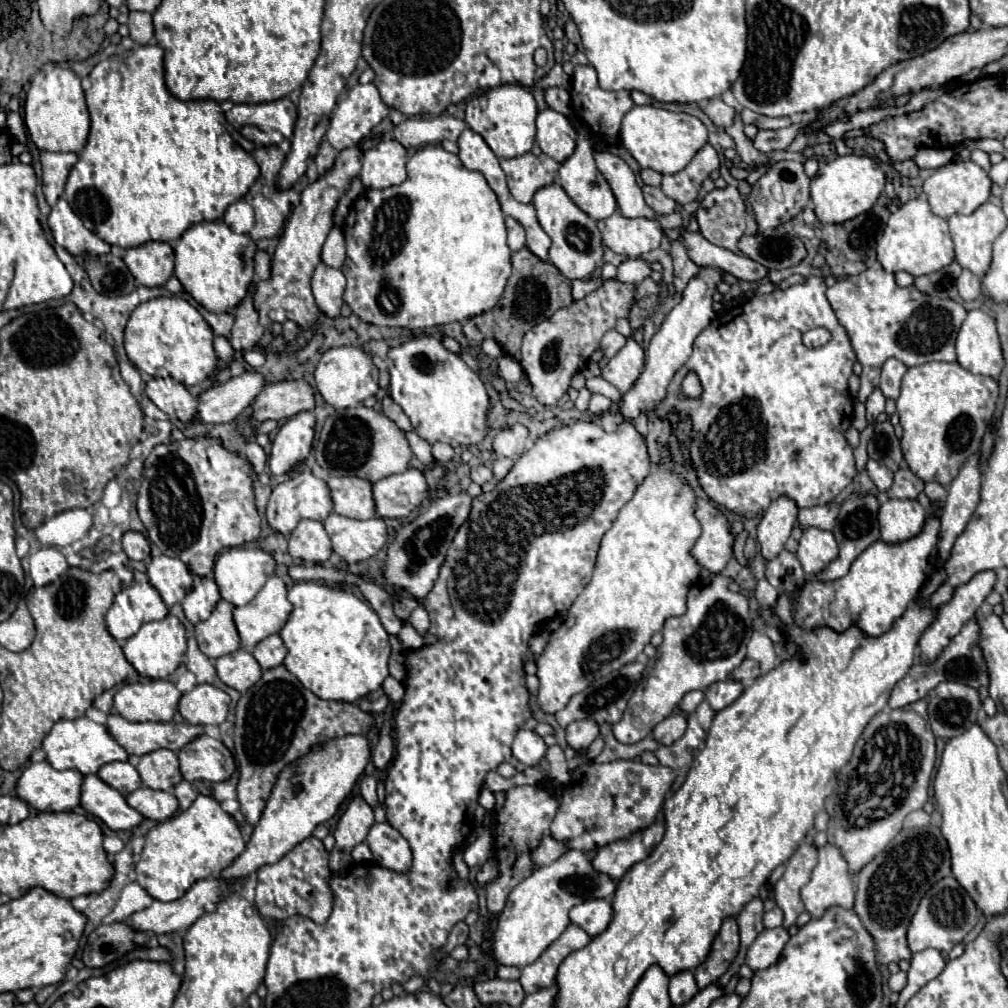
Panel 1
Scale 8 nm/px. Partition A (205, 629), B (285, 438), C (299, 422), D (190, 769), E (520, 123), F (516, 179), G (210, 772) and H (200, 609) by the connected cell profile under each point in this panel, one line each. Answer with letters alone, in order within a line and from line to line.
A
B C
D G
E
F
H

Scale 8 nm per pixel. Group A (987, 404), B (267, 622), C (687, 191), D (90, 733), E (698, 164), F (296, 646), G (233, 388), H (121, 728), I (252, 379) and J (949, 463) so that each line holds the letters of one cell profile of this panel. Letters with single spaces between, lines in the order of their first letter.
A J
B
C E
D
F
G I
H

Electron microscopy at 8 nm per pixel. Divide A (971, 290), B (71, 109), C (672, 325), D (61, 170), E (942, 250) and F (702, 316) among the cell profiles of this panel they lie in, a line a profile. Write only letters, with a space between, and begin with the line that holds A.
A
B
C F
D
E

